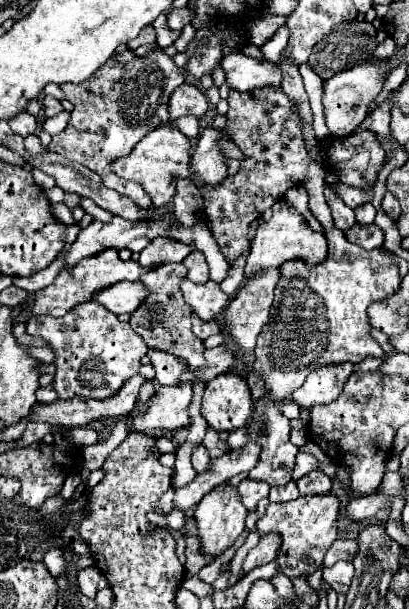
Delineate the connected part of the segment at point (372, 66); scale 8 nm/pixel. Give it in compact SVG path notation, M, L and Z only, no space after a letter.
M386 59L382 61L364 61L348 71L336 73L334 77L324 81L324 117L326 125L332 135L350 135L360 123L364 121L367 109L376 101L376 97L382 93L386 81L388 81L388 71L382 69L386 65Z

